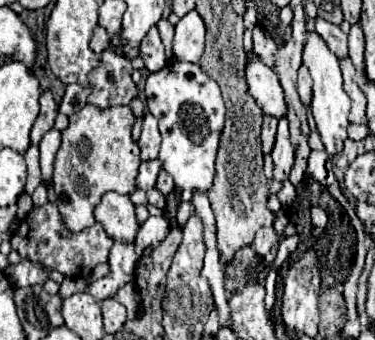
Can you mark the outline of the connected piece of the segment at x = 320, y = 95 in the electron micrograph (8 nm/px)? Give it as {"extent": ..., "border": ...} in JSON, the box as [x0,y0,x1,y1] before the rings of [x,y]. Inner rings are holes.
{"extent":[303,31,351,155],"border":[[[307,31],[307,45],[303,47],[303,65],[309,69],[313,79],[313,101],[311,101],[311,113],[317,121],[319,135],[323,139],[325,149],[335,155],[343,149],[343,141],[347,139],[347,115],[351,107],[351,99],[343,91],[343,79],[339,71],[339,59],[327,49],[323,37],[315,31]]]}

